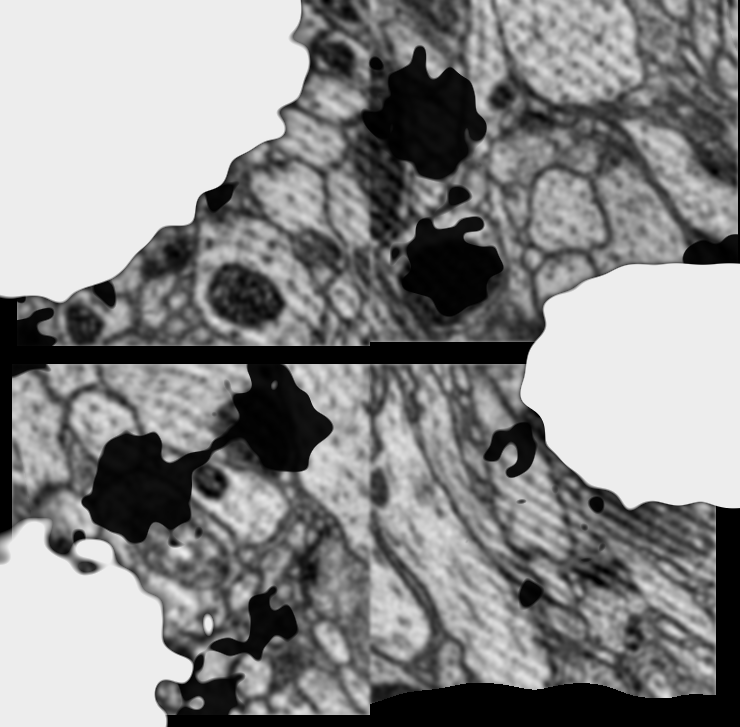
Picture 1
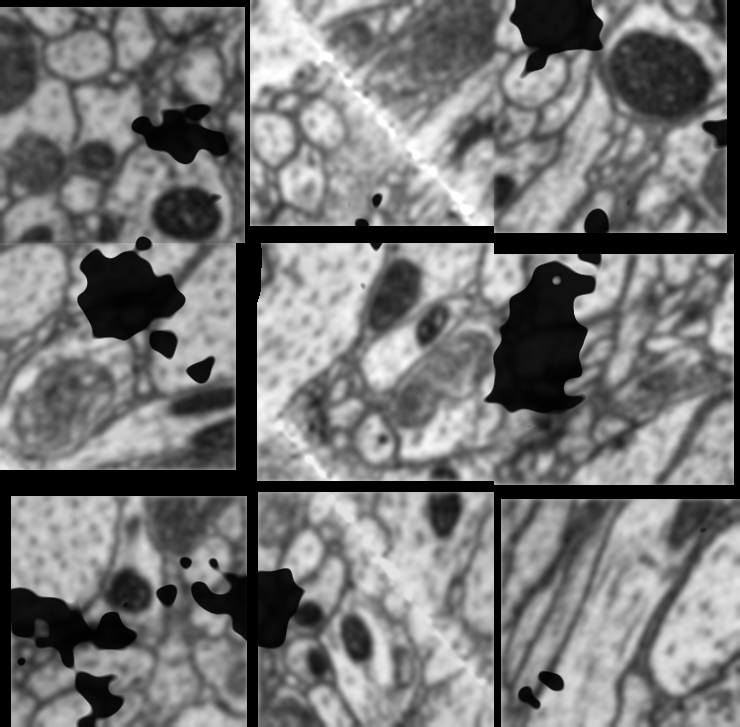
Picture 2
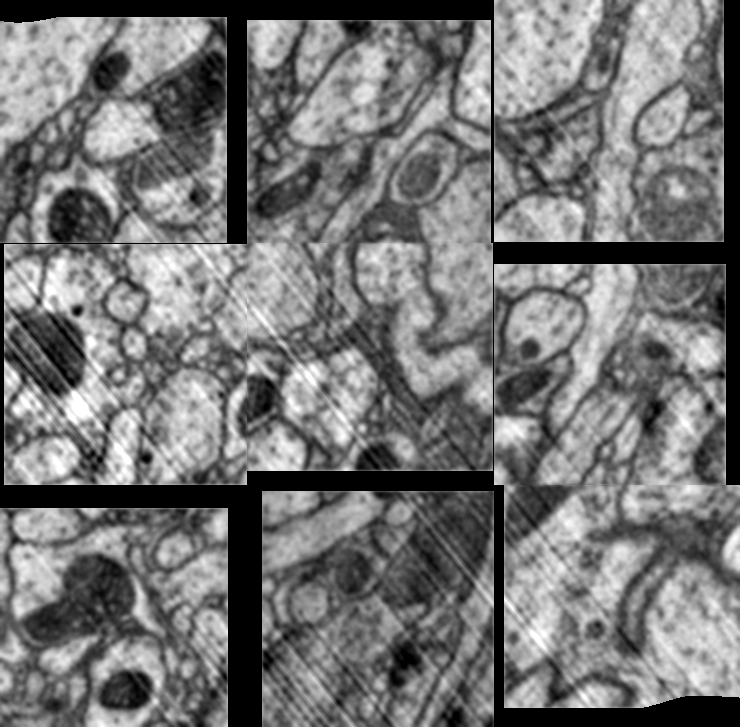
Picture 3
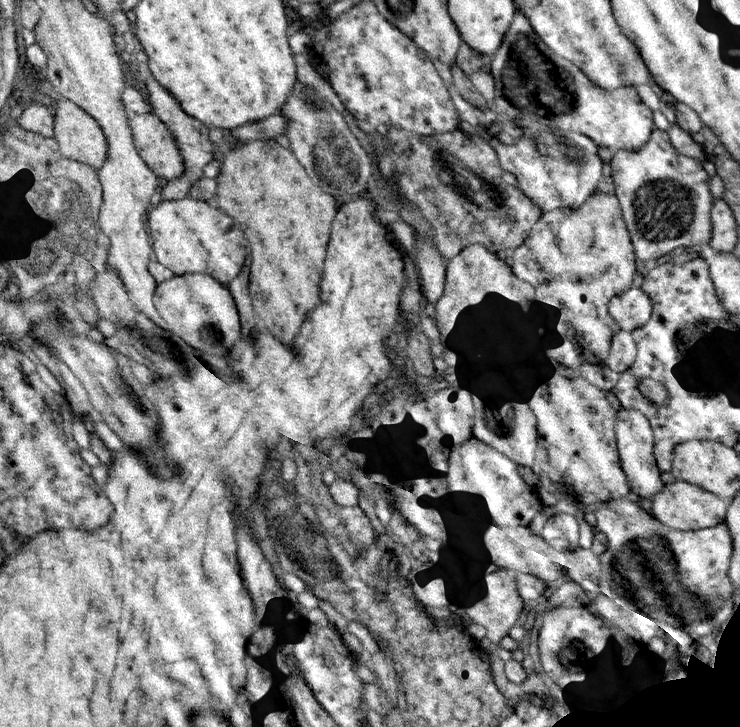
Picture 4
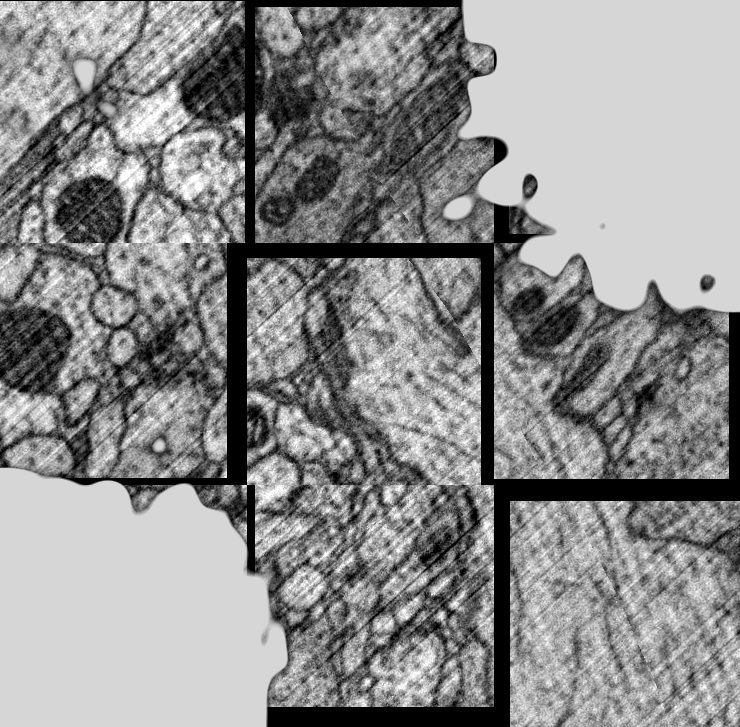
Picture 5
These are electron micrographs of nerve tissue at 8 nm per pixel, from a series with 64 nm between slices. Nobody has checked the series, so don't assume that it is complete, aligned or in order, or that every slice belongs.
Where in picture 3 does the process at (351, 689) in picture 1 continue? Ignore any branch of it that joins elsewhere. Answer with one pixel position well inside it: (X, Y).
(19, 286)

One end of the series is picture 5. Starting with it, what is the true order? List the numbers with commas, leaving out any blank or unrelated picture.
5, 4, 3, 2, 1

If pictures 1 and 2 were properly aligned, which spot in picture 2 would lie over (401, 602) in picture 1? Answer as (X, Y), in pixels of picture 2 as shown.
(667, 640)

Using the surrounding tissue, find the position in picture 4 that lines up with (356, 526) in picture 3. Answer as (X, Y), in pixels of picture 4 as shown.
(383, 511)

